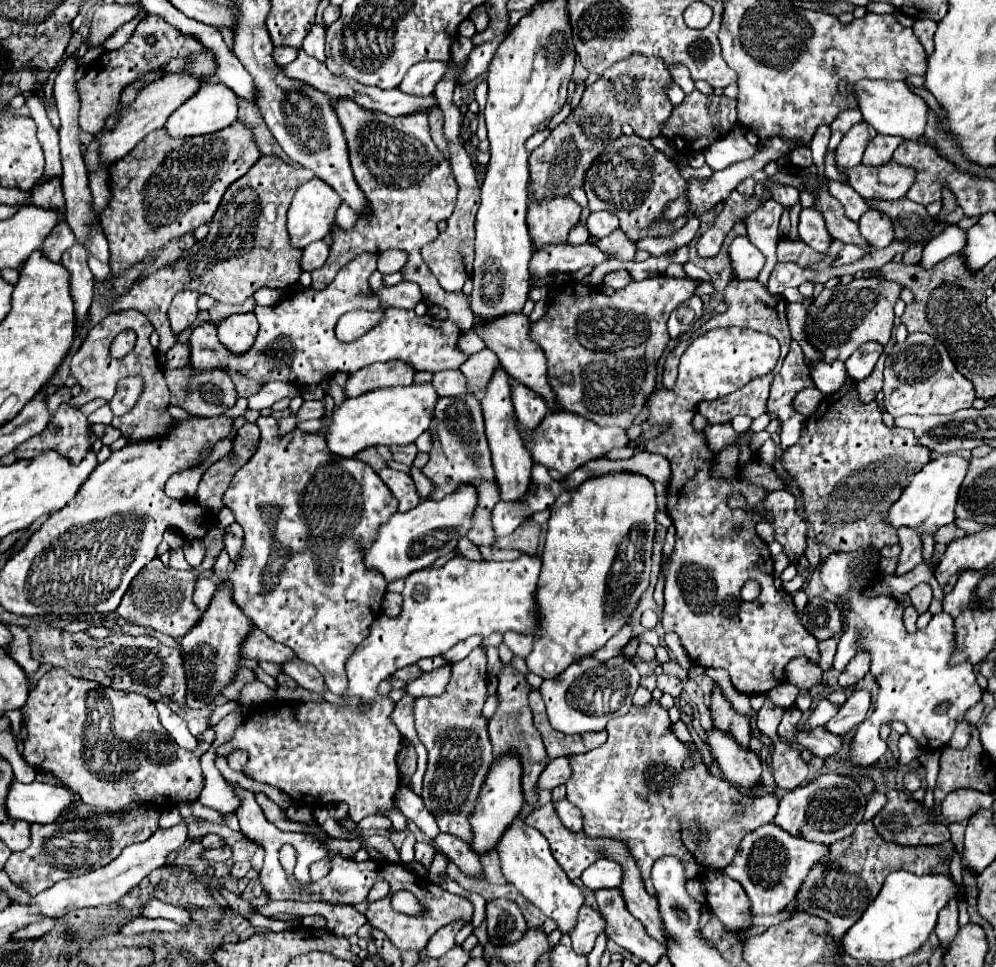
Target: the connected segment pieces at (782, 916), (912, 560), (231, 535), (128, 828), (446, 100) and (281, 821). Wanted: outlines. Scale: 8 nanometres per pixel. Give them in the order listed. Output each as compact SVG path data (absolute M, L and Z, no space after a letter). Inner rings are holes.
M780 912L776 915L755 915L752 917L752 925L770 927L785 921L791 916L792 914L788 914L786 912Z
M906 527L898 529L898 537L900 537L902 553L898 557L896 575L902 575L922 563L922 543L920 543L920 535L916 535L916 531L906 531Z
M232 523L228 527L228 535L226 535L226 551L230 555L230 559L236 563L236 559L240 559L240 547L244 543L244 533L242 527L238 523Z
M138 807L128 813L98 813L92 819L74 819L50 825L32 825L30 827L30 847L18 853L12 853L4 871L12 883L20 889L26 889L30 895L52 887L56 881L88 873L96 867L112 863L124 847L146 841L158 831L160 813L152 807Z
M450 61L448 75L444 75L444 79L440 79L434 95L444 113L444 137L448 141L450 165L452 165L452 171L454 171L454 177L458 183L458 203L456 203L454 213L446 221L446 229L438 235L438 239L434 239L432 243L422 247L422 259L428 265L428 269L434 273L434 277L440 281L442 289L458 293L458 291L462 291L464 283L472 277L472 263L474 263L474 255L476 255L476 251L474 251L474 245L476 245L474 219L476 219L476 211L480 207L480 185L476 181L474 165L464 149L464 143L460 143L460 129L462 129L464 115L458 111L458 107L452 105L454 87L456 87L456 69L454 69L454 61Z
M254 793L256 795L256 801L260 803L260 807L264 809L264 815L276 825L276 827L280 827L282 831L304 831L304 833L316 833L316 829L310 829L310 827L304 827L304 825L300 825L300 823L292 823L292 821L288 821L286 817L284 817L284 811L274 803L274 801L270 801L264 793Z

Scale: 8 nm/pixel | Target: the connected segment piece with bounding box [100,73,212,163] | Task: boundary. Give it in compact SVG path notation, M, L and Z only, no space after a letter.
M180 73L180 75L164 75L160 79L160 83L152 83L148 87L142 89L142 93L138 95L138 99L122 113L122 117L118 119L116 127L108 133L104 133L100 137L100 151L102 151L102 161L104 163L114 163L116 159L122 159L126 153L130 153L136 143L140 139L144 139L150 131L156 129L164 129L164 123L168 119L168 115L172 115L172 111L176 111L184 101L188 101L192 95L196 95L196 91L208 83L212 77L192 77L188 73Z

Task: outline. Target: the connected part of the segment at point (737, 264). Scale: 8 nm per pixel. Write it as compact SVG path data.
M738 235L730 243L728 255L730 255L730 265L732 265L736 281L758 279L758 273L762 271L766 261L766 257L750 243L746 235Z

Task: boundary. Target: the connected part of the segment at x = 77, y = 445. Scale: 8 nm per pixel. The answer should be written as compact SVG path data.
M62 405L50 419L48 427L40 435L20 443L14 453L18 459L32 459L42 451L56 449L58 453L70 457L72 463L80 463L88 447L88 419L80 409Z

